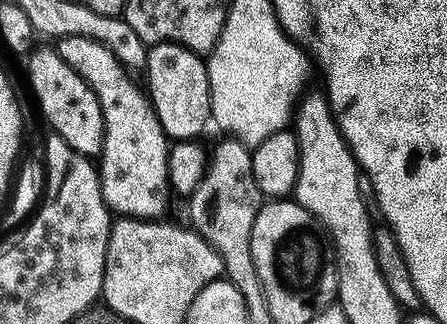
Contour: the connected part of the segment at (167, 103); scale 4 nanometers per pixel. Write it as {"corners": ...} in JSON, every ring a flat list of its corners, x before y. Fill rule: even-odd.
{"corners":[[161,43,160,45,150,46,146,50,147,52,147,85,145,81,145,92,148,97,151,98,151,106,155,109,157,119,161,123,161,127,165,131,165,135,172,142,182,141,196,141,198,142,203,136,202,133,206,131,207,125,212,124,211,120,211,84,209,83,209,71,207,70,207,61,196,55,193,51,189,51,189,47,181,47,180,45,174,45,173,43]]}

